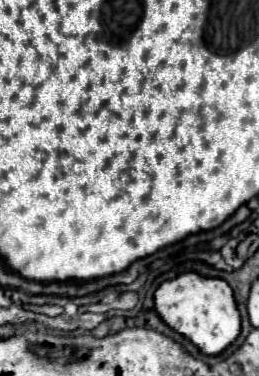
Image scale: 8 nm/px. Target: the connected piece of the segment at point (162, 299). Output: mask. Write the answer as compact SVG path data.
M184 272L172 280L162 282L154 294L154 300L160 318L208 356L224 352L240 334L240 314L234 292L222 278L206 278L196 272Z

